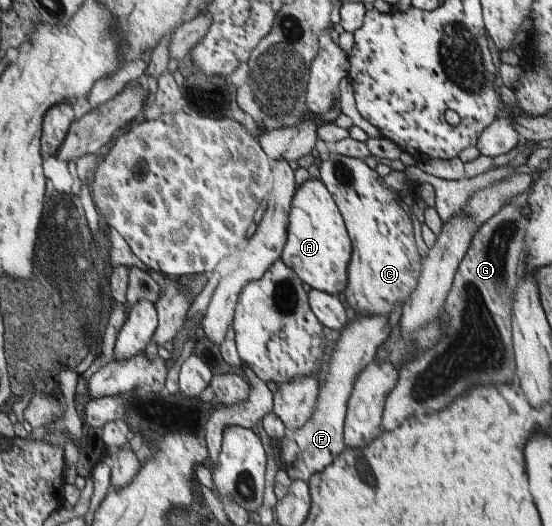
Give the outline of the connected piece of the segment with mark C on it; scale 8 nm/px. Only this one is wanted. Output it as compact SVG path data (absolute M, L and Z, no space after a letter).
M331 152L323 158L319 171L320 180L332 193L353 241L349 281L344 293L347 303L356 313L389 316L395 303L405 303L418 288L421 255L415 247L415 223L401 209L397 195L383 178L362 159Z

